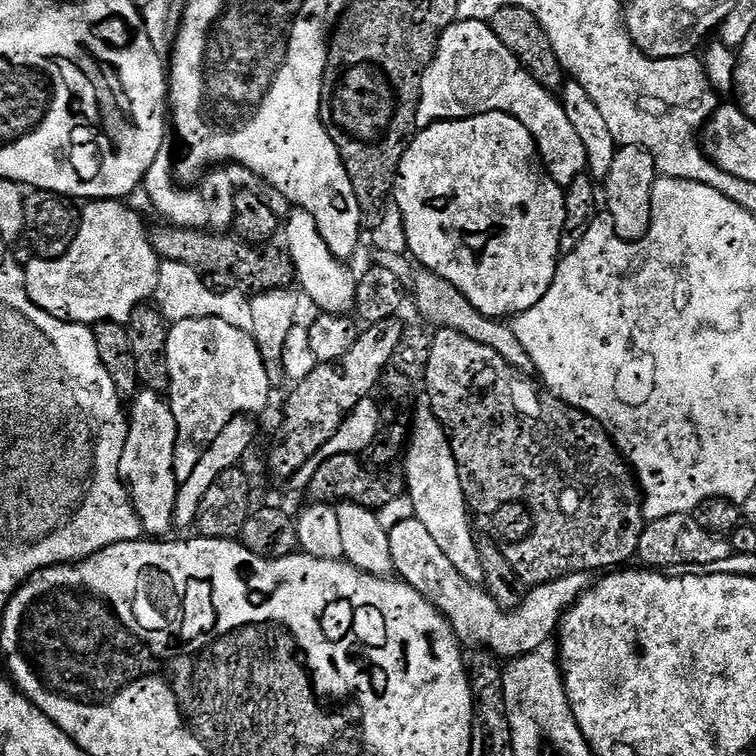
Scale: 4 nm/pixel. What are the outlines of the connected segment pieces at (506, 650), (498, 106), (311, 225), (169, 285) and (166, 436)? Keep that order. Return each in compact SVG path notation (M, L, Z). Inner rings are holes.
M414 518L400 520L396 525L391 525L388 528L388 537L390 538L390 558L392 559L395 575L414 590L418 590L418 594L425 596L439 610L440 614L447 618L454 634L459 638L465 649L492 652L493 655L499 656L501 661L504 662L529 656L532 652L537 652L538 649L545 647L551 641L548 639L551 636L553 639L557 635L565 612L594 583L593 573L579 572L578 574L570 574L566 578L558 578L554 582L538 584L525 595L524 601L517 609L512 612L504 612L481 585L471 584L466 578L462 578L458 574L457 567L450 562L450 558L446 558L446 554L442 554L438 542L434 542L434 537L426 530L426 526L422 526L422 522L418 522Z
M457 20L456 23L451 24L451 26L440 35L440 41L436 47L434 58L428 64L424 75L420 77L420 101L417 104L416 110L416 128L429 128L431 124L437 124L443 120L461 120L462 118L470 118L471 116L486 114L487 112L505 112L506 114L510 114L514 118L518 118L518 122L522 122L522 126L526 126L526 130L530 130L530 134L536 143L536 151L540 153L542 167L548 171L550 178L554 178L554 182L560 184L561 188L566 190L572 185L576 178L585 175L588 166L586 146L582 146L581 140L578 139L578 133L574 131L574 122L570 122L570 118L566 118L566 110L561 106L559 99L557 99L549 89L543 88L538 82L534 82L534 78L530 78L530 74L520 65L514 53L506 50L506 46L502 46L502 42L498 42L491 23L482 20Z
M296 208L292 210L282 224L282 236L284 232L284 244L292 265L296 271L294 280L300 288L320 307L324 314L348 314L356 306L356 281L357 277L346 266L345 261L330 254L330 246L322 238L318 230L318 222L306 214L306 210Z
M161 261L154 302L163 313L165 320L172 324L202 317L218 317L243 332L253 330L253 315L249 297L242 292L213 290L205 284L196 271L180 263Z
M145 388L132 398L128 417L127 438L122 458L119 459L119 476L128 490L145 533L152 538L162 538L169 529L173 529L173 510L179 488L173 472L177 422L167 399L161 393Z

